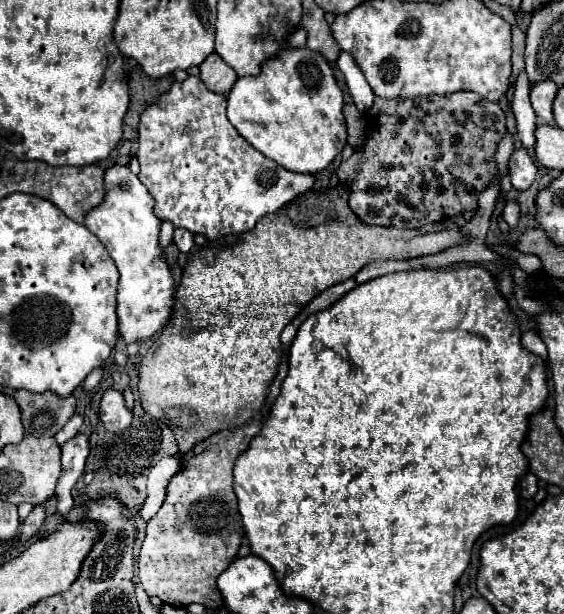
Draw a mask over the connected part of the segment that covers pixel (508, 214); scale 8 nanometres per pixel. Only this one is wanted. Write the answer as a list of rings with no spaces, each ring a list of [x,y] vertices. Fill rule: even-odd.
[[[513,198],[513,200],[509,200],[509,202],[505,204],[503,218],[505,218],[505,222],[507,222],[511,228],[515,228],[515,226],[517,226],[517,220],[519,220],[519,202],[517,202],[515,198]]]

